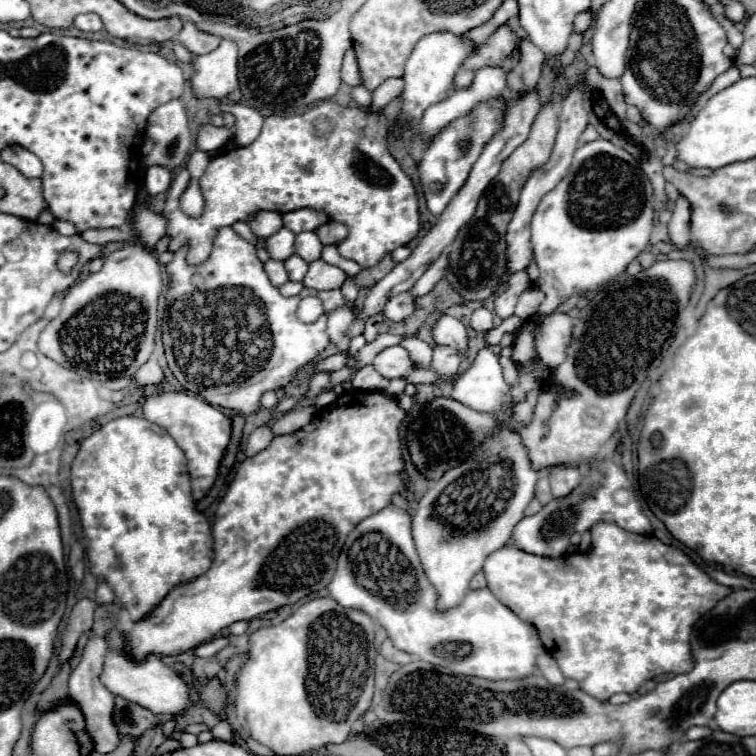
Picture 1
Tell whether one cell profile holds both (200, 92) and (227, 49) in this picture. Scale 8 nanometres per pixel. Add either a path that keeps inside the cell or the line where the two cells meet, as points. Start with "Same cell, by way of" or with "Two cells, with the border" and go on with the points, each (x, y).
Same cell, by way of (208, 69)

